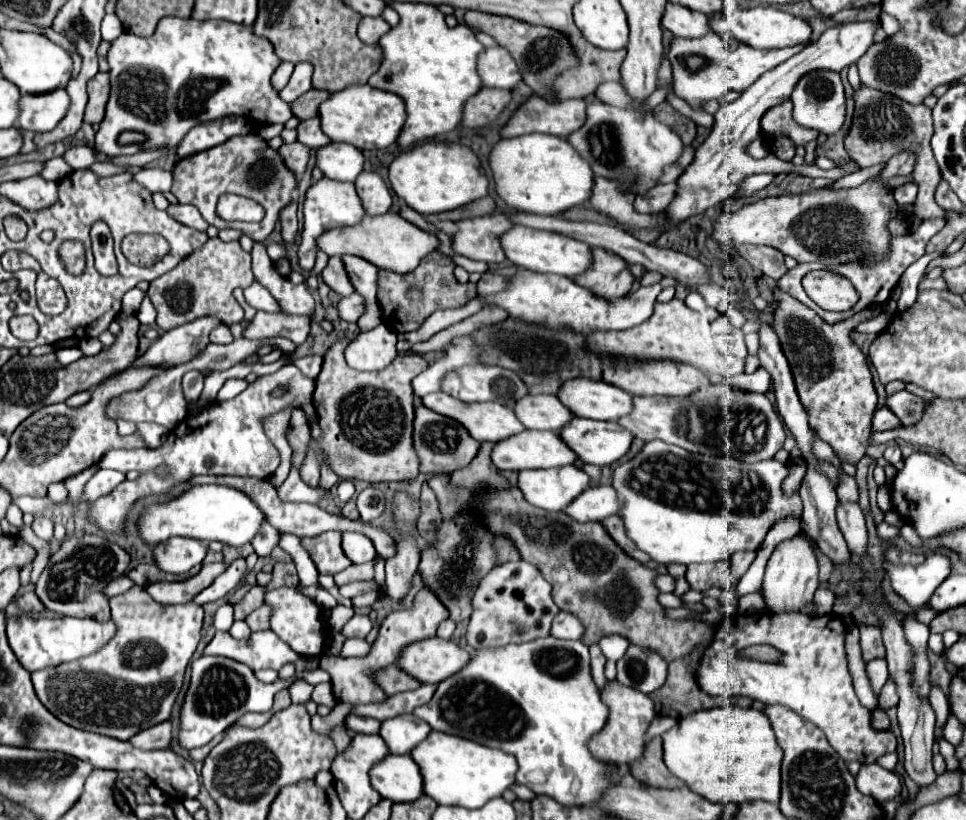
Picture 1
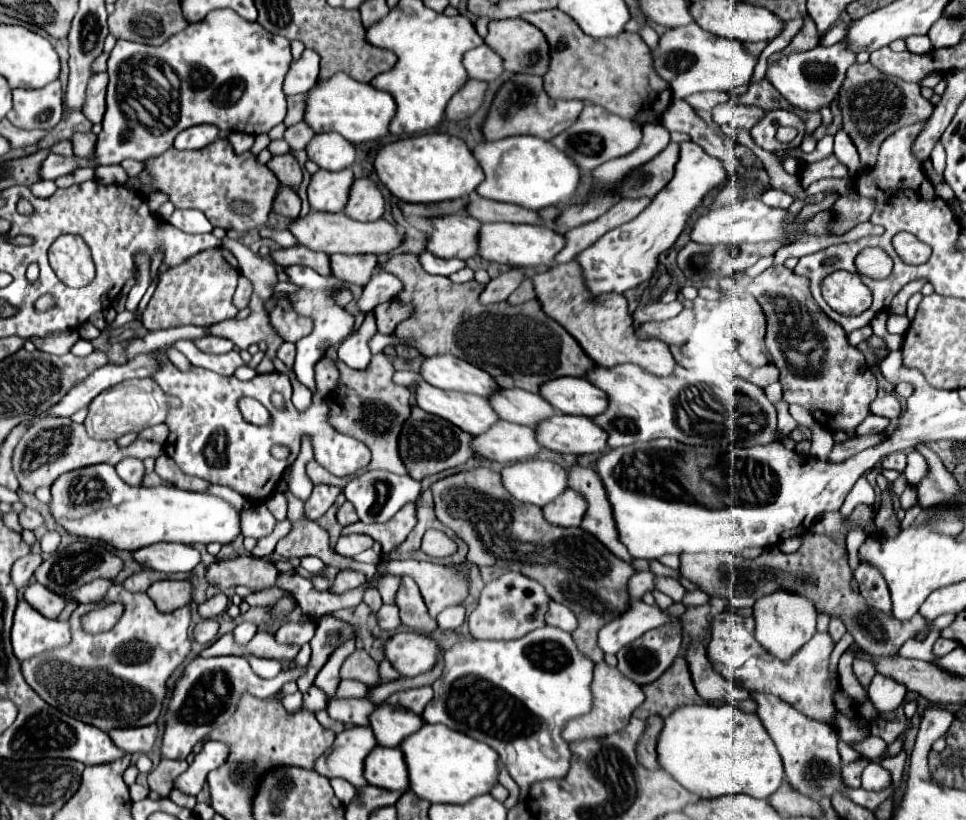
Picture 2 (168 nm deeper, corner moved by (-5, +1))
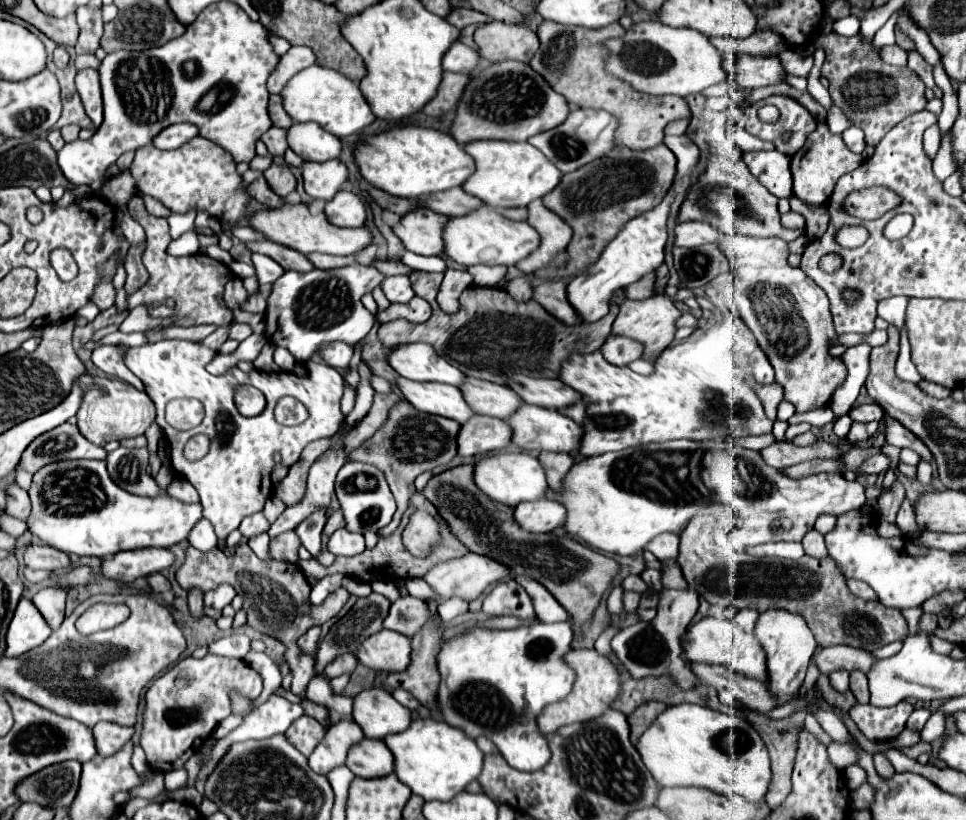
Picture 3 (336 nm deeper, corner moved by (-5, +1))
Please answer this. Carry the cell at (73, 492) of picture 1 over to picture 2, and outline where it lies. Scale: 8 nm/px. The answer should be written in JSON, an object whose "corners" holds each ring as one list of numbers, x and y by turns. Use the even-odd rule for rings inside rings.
{"corners":[[98,464,62,474,50,486,54,522,76,538,102,540,116,550,138,550,156,542,228,544,240,536,240,514,222,498,188,492,176,486,126,486,114,466]]}

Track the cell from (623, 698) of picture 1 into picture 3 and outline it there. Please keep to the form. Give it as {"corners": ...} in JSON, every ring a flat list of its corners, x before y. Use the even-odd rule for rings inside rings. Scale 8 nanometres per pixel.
{"corners":[[588,648,572,650,566,656,566,662,576,672,574,690,572,690,572,694,568,694,556,706,546,706,546,714,542,714,542,718,538,718,538,724,542,726,544,734,554,734,562,726,576,724,576,722,588,722,588,720,594,720,594,718,602,716,612,706,612,702,618,700,618,696,620,696,620,688,622,688,620,670,606,656,600,656,594,648,590,648,590,650]]}

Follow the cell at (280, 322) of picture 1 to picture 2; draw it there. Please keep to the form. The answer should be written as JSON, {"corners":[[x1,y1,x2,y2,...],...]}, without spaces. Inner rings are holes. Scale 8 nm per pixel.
{"corners":[[252,294,250,298,250,308,252,308,252,314,246,320,226,320,226,322,208,326,208,332,212,336,232,340,240,350,246,350,250,344,264,340,268,346,274,346,274,352,276,352,278,346,282,344,282,338,278,338,278,334,272,330,270,318,264,312,262,302,258,300,256,294]]}

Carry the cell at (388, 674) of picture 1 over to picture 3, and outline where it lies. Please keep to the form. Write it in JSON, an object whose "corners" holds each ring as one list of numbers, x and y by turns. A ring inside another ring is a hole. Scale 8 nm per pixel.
{"corners":[[342,654,338,656,334,662,330,662,330,666,324,670,330,678,336,678,336,676,342,676,342,674,352,674,354,668,356,668,358,660,354,654]]}

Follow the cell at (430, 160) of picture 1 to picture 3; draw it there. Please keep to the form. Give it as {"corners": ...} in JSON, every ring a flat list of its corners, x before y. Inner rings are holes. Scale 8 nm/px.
{"corners":[[420,126,392,128,368,138,356,148,356,164,360,174,372,186,400,198,420,198,426,194,446,192,462,186,462,182,466,182,476,170,472,156,466,154,450,134]]}

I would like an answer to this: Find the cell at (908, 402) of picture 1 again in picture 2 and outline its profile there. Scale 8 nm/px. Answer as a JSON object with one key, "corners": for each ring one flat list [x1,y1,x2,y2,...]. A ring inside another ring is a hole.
{"corners":[[882,396,882,398,876,398,870,406,870,414,876,414,876,416,884,416,888,420,896,420,898,414,900,414,900,404,894,396]]}

